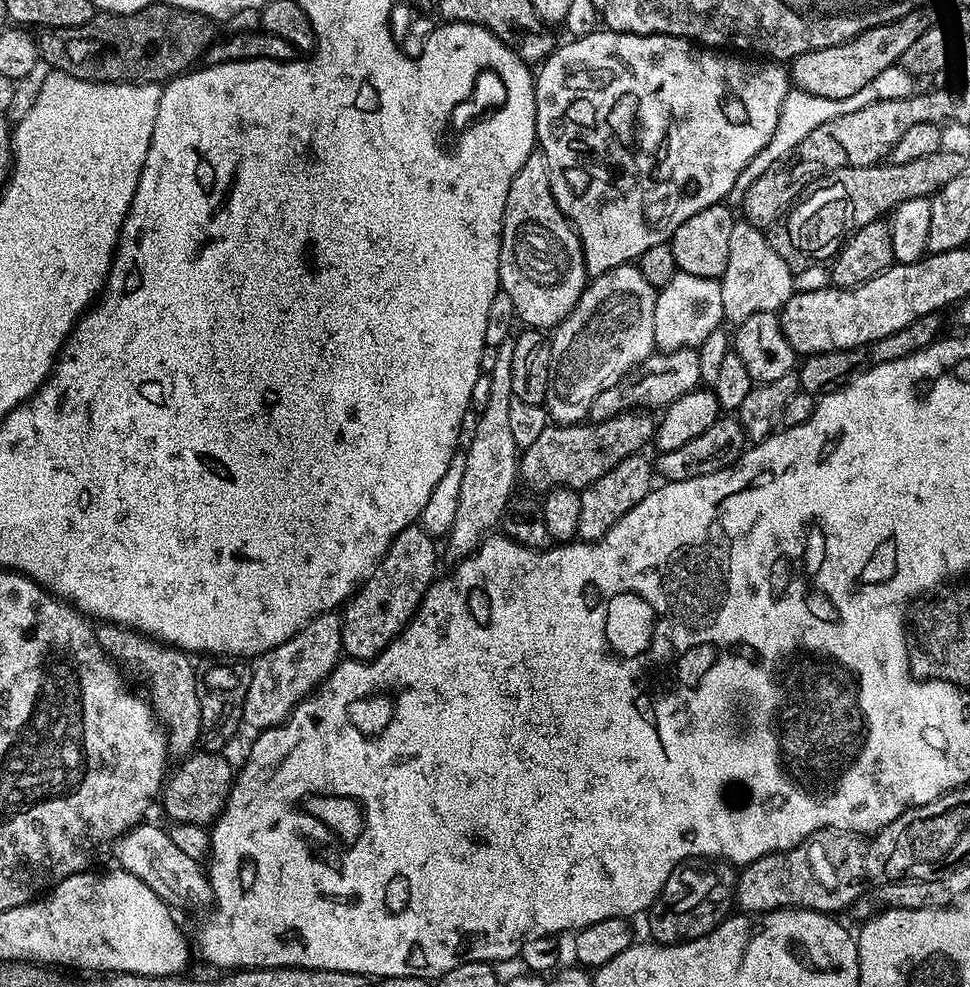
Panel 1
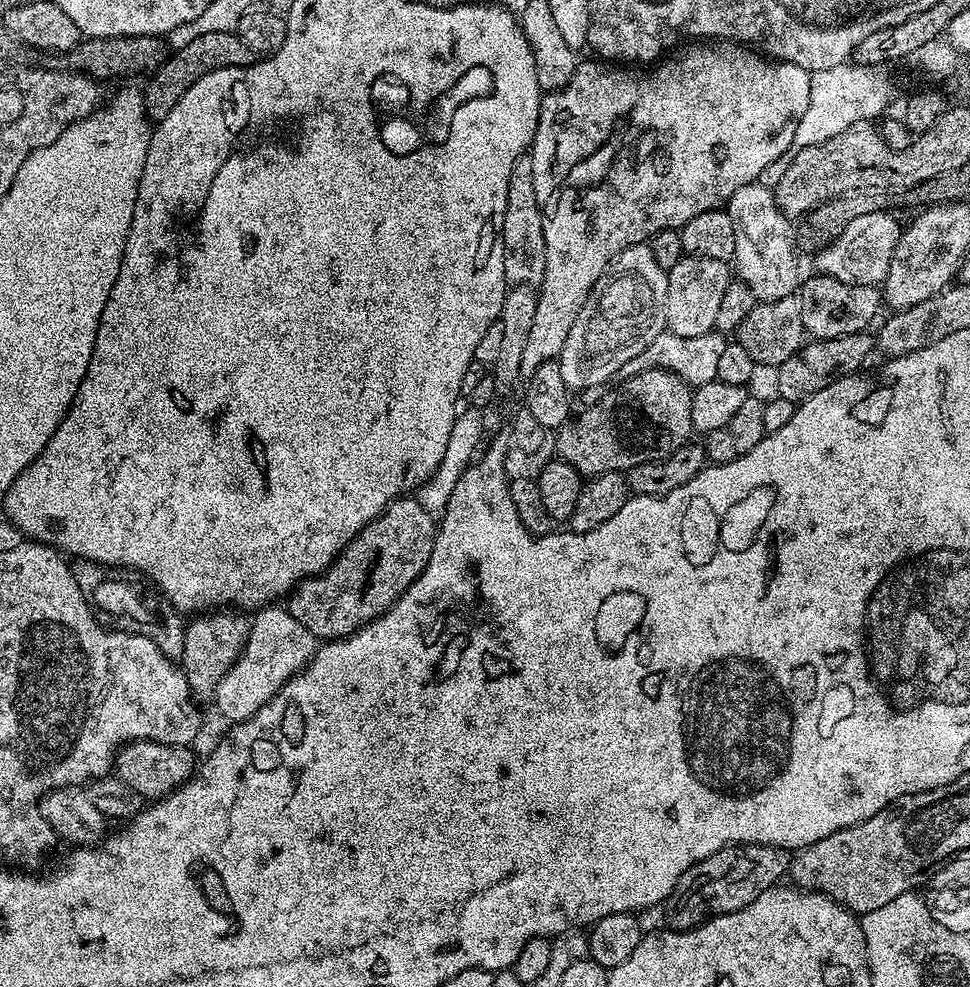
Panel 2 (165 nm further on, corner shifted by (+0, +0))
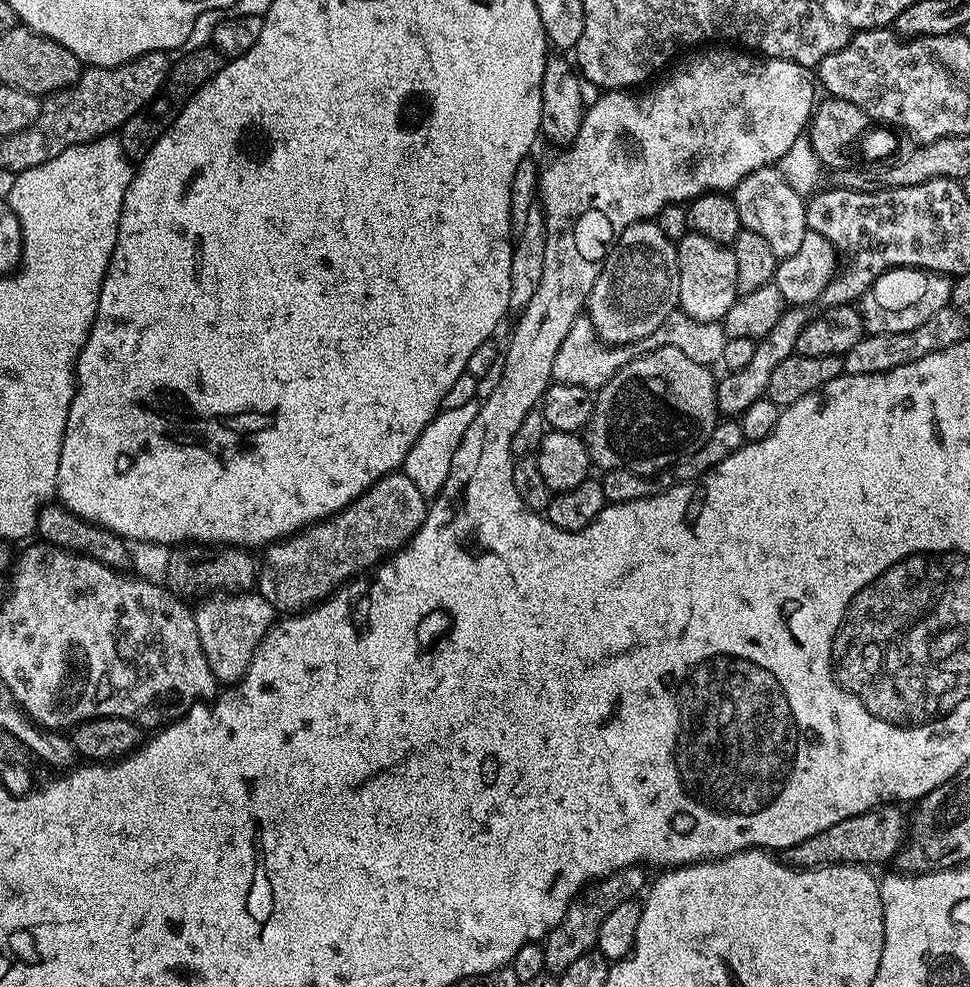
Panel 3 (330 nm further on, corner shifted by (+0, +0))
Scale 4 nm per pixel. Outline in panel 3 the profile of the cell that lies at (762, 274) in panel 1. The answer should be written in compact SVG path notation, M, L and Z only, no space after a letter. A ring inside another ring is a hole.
M769 166L754 170L749 176L742 178L742 182L738 182L738 186L731 193L731 198L738 206L738 218L741 225L747 231L761 236L770 245L770 250L774 250L777 261L782 261L797 253L798 246L802 244L803 236L809 230L806 222L806 200L805 197L794 194L794 189L790 186L790 182L786 182L779 167Z

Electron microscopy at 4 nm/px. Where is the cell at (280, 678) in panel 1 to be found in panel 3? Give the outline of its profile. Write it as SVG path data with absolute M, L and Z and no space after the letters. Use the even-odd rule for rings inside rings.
M244 590L239 594L212 594L200 602L194 608L196 629L202 642L202 650L210 662L210 670L220 682L242 679L258 646L263 642L264 635L277 623L276 609L256 590Z

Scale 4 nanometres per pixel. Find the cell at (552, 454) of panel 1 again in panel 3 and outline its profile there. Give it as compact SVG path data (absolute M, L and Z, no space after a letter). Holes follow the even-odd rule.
M674 346L645 352L637 357L637 360L636 357L629 359L628 364L595 393L596 405L582 435L597 469L629 468L643 476L652 476L663 468L671 469L680 457L694 454L707 442L710 434L714 434L721 419L716 401L717 377L712 376L713 369L709 365L686 358L686 354Z

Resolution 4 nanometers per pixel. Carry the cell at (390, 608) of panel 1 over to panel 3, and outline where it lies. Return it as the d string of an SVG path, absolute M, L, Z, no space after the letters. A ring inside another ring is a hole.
M402 470L384 476L374 486L363 492L353 504L346 505L341 512L335 512L324 520L309 524L307 528L287 536L284 540L267 545L258 560L258 591L280 614L299 614L325 600L338 588L367 573L377 564L399 552L428 517L429 501L420 493L418 486L406 478Z

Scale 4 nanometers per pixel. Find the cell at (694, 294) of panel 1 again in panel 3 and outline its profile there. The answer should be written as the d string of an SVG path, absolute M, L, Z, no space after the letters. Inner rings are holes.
M689 232L676 244L676 257L678 258L678 308L690 318L698 322L723 321L726 310L736 301L738 295L736 283L738 282L738 265L734 262L734 254L731 247L719 244L710 238L702 238L702 234Z

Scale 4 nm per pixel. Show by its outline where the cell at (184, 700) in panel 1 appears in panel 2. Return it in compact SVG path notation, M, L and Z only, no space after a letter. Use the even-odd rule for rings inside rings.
M79 558L71 561L72 573L76 575L78 590L82 590L82 598L92 607L92 611L100 614L105 608L108 611L107 623L117 632L133 632L139 636L150 638L171 660L179 661L184 655L184 629L186 620L181 613L177 612L172 603L160 595L159 588L152 583L149 577L137 572L135 568L117 568L110 564L97 564L94 560L81 560Z

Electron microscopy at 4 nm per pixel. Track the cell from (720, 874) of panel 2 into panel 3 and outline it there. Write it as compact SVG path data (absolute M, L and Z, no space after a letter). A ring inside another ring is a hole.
M889 802L879 808L866 810L854 818L846 818L830 826L830 830L818 830L814 838L806 838L806 842L783 849L783 859L793 868L822 868L825 864L873 866L884 864L887 860L895 861L910 832L909 817L906 812L904 816L900 808L903 807Z

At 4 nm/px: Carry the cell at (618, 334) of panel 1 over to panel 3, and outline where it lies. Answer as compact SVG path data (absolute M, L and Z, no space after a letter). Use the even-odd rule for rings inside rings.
M639 220L626 229L604 259L602 270L588 295L586 315L591 318L596 335L603 343L636 346L642 338L654 334L654 330L658 330L658 326L662 326L662 322L666 322L666 318L677 311L679 302L676 244L666 238L666 234L662 234L652 220Z

